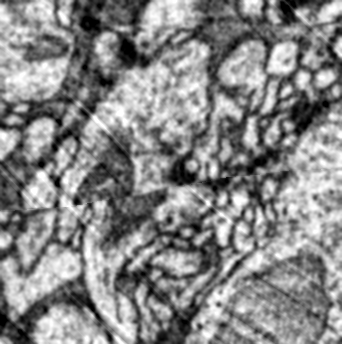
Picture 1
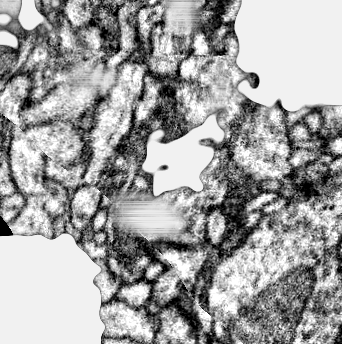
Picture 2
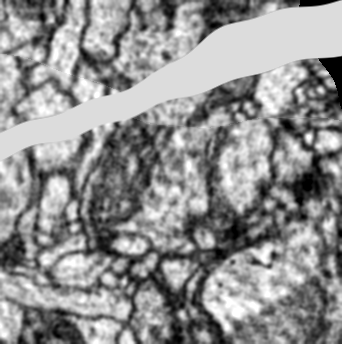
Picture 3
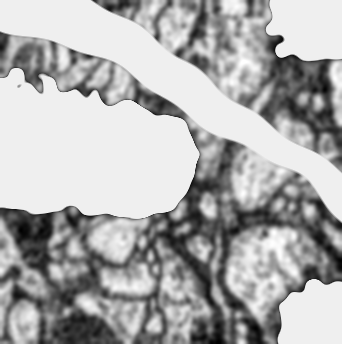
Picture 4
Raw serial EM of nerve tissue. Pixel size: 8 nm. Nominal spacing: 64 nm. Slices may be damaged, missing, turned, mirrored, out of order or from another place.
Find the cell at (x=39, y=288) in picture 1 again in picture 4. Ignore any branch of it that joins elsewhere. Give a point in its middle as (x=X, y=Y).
(x=116, y=240)

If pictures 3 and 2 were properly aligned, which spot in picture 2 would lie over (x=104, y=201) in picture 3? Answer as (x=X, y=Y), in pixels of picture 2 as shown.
(x=116, y=187)

